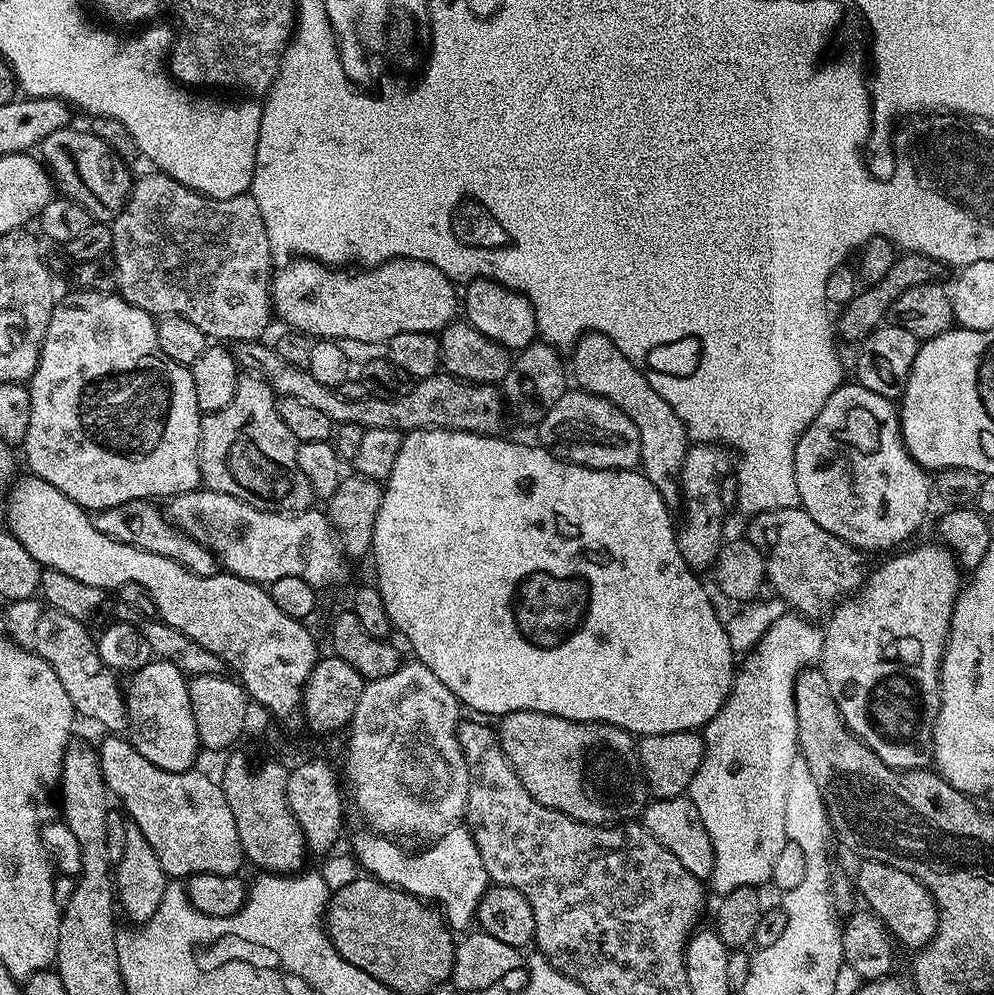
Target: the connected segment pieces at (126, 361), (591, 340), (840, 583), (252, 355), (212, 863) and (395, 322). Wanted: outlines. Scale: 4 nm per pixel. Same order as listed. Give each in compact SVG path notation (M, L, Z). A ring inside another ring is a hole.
M73 290L61 299L50 314L50 326L46 326L46 338L40 347L38 366L34 370L28 393L30 394L30 426L22 445L28 459L27 471L31 475L50 482L66 498L85 510L103 510L129 504L132 500L151 501L152 496L171 498L183 492L194 492L201 487L200 479L200 421L202 413L198 406L198 394L194 394L194 378L185 365L172 361L159 348L157 321L146 310L126 302L119 294Z
M585 332L573 345L570 372L583 391L608 399L635 424L639 430L640 470L653 482L655 489L669 506L680 499L680 472L690 444L684 424L674 408L660 395L659 389L634 367L622 350L600 332Z
M803 508L766 510L751 517L747 524L746 539L762 554L767 583L776 587L775 595L784 600L793 613L805 618L823 617L837 602L859 593L860 586L866 579L865 553L846 543L833 529L831 532L828 529L831 527L814 522L814 518L810 518L810 514L806 514Z
M237 340L231 345L230 351L237 365L247 375L259 376L266 381L277 397L298 398L298 402L303 402L314 410L322 410L322 414L330 417L336 426L357 423L365 430L392 428L401 434L412 432L415 428L449 428L455 432L481 434L496 434L501 431L500 419L504 416L504 404L500 401L501 389L491 384L469 384L455 376L437 374L416 380L409 392L401 391L389 396L369 394L364 400L350 401L340 390L318 382L307 367L284 361L276 353L275 347L268 345L267 348L260 340Z
M120 734L105 735L105 740L98 744L102 778L109 793L120 799L119 807L126 813L127 819L146 834L146 842L150 842L154 854L158 854L158 862L162 862L162 870L170 878L187 878L198 874L237 875L240 867L246 864L242 850L242 842L238 838L238 826L234 826L234 813L226 802L226 794L219 783L197 770L187 772L167 772L158 770L154 762L146 762L138 750L134 750L131 739Z
M296 258L288 264L284 269L277 271L272 278L272 310L275 319L281 320L289 329L304 333L309 338L319 338L321 340L330 340L337 342L345 342L344 340L353 340L356 344L380 344L387 345L388 341L394 338L394 334L402 334L403 332L431 332L439 334L443 332L446 325L453 323L458 316L458 288L453 281L448 279L446 274L442 274L442 270L438 270L436 266L426 262L425 260L414 260L411 258L397 258L394 260L386 260L383 264L365 267L365 272L348 272L352 270L333 270L331 267L325 266L319 262L313 262L307 258Z

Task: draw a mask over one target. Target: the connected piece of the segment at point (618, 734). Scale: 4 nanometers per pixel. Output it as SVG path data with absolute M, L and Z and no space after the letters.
M518 710L517 712L505 712L499 717L498 739L500 748L504 752L504 757L508 764L516 772L516 777L526 786L530 798L534 798L542 806L550 810L558 810L570 818L574 818L583 824L598 824L601 826L616 826L621 822L632 822L643 813L645 804L649 803L650 793L648 784L644 780L644 771L640 769L640 753L638 751L637 741L633 733L626 728L619 728L607 722L599 720L567 720L554 712L531 712L530 710Z

